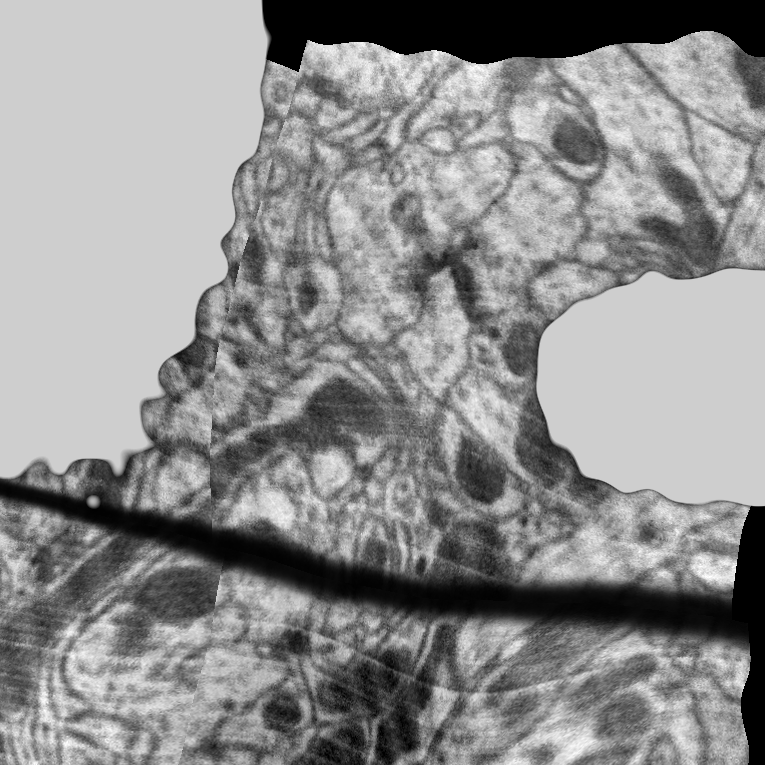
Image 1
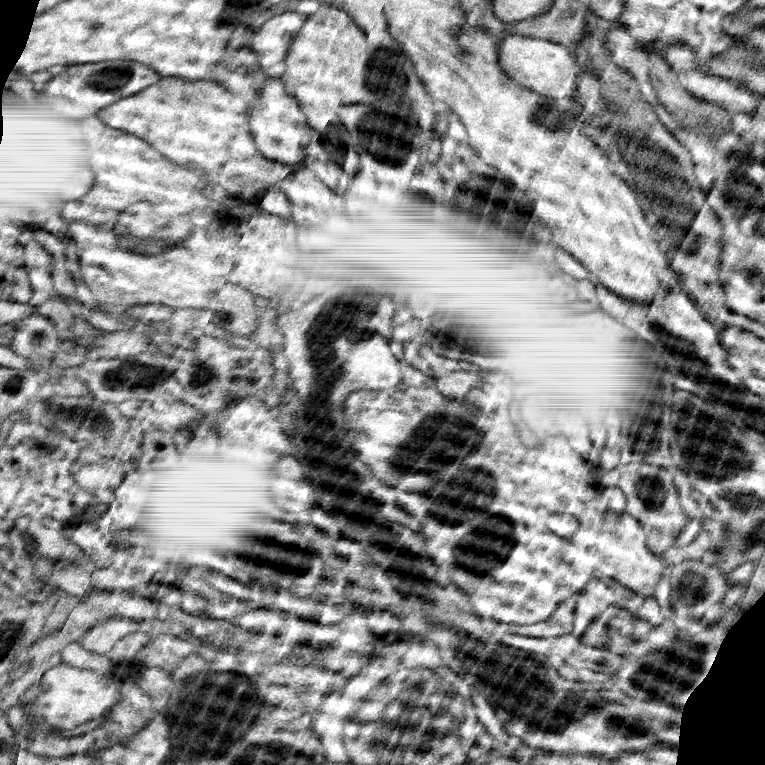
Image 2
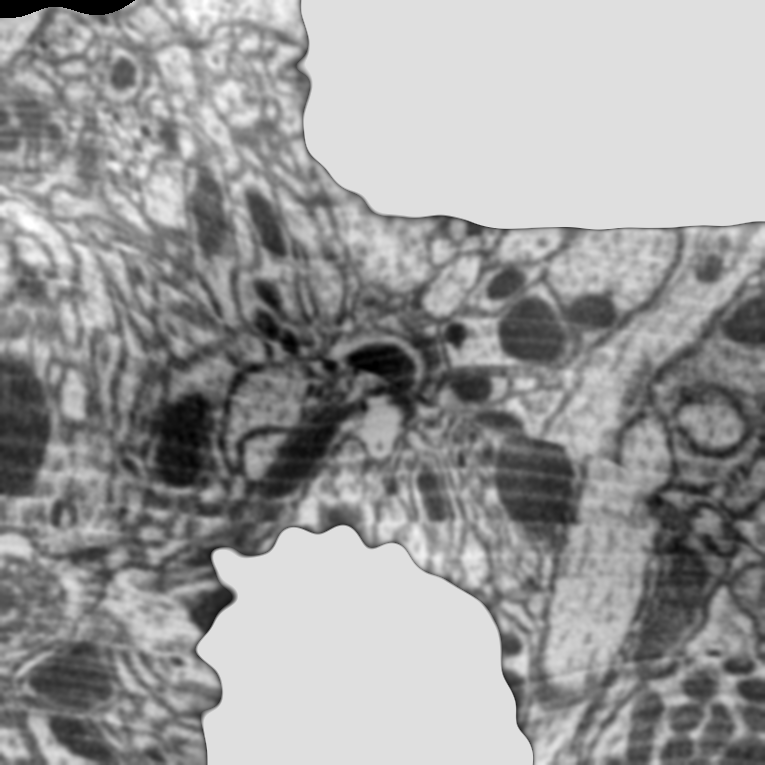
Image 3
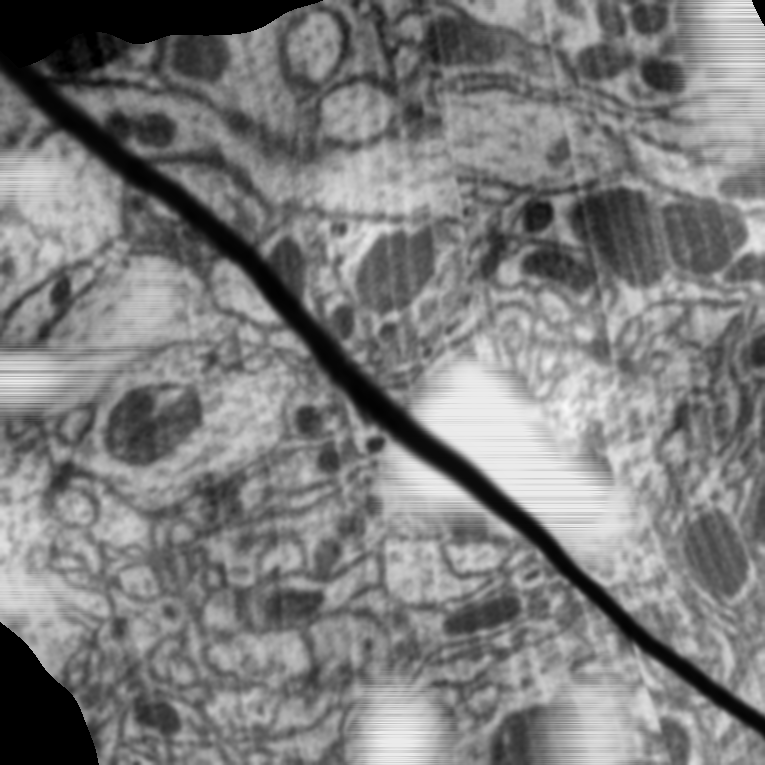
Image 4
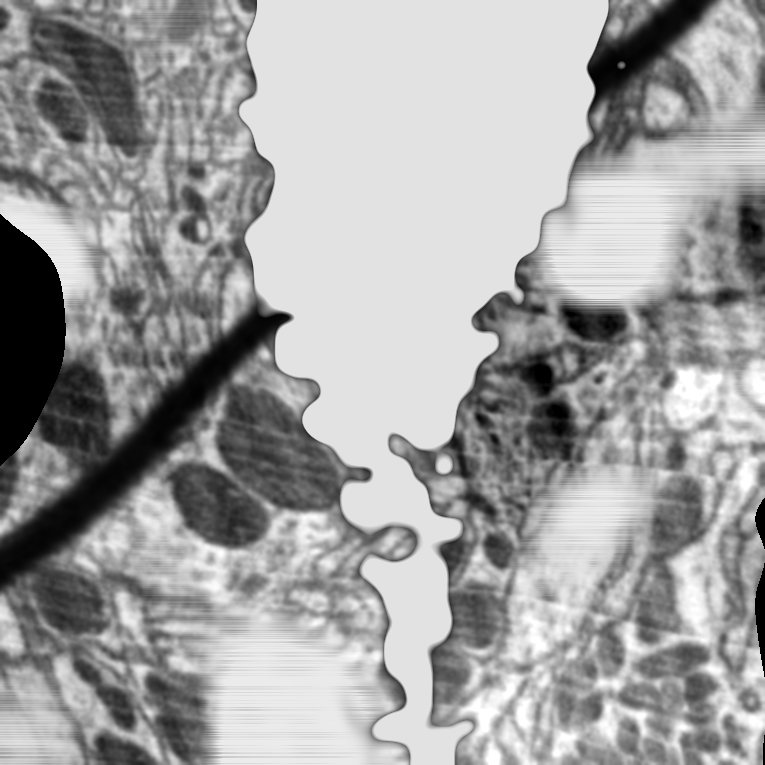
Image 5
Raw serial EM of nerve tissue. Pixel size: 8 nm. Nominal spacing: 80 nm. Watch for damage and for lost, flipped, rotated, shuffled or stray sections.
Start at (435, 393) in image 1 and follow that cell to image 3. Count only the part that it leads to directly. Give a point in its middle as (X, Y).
(447, 291)

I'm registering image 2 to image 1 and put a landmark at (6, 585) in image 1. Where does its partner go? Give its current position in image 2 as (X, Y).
(410, 674)

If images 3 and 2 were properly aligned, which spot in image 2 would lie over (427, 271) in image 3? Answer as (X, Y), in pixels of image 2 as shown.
(292, 222)

